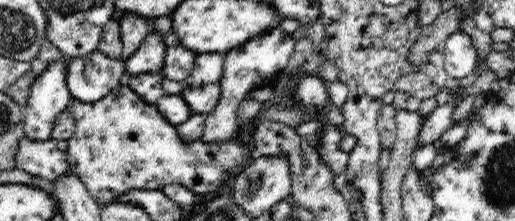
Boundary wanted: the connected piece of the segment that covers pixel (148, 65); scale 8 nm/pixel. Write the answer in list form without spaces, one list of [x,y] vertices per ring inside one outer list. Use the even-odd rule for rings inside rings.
[[[151,32],[138,50],[124,60],[124,72],[127,72],[129,77],[160,72],[164,65],[166,49],[163,37]]]

